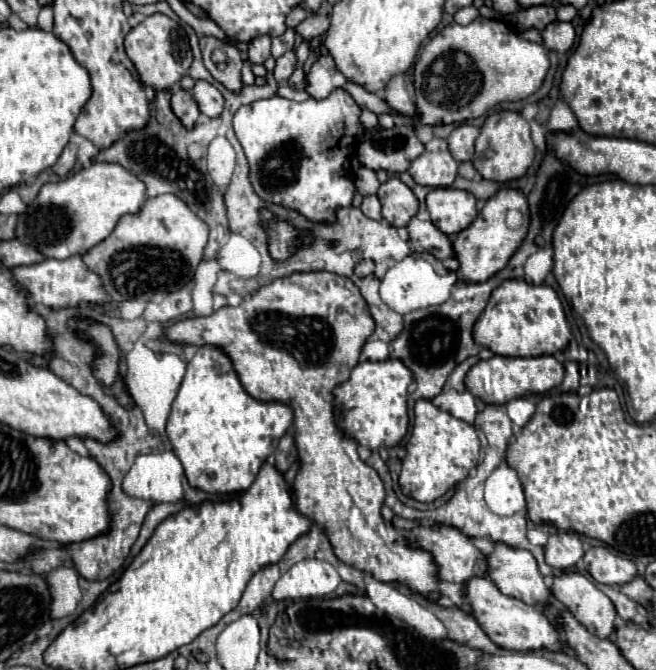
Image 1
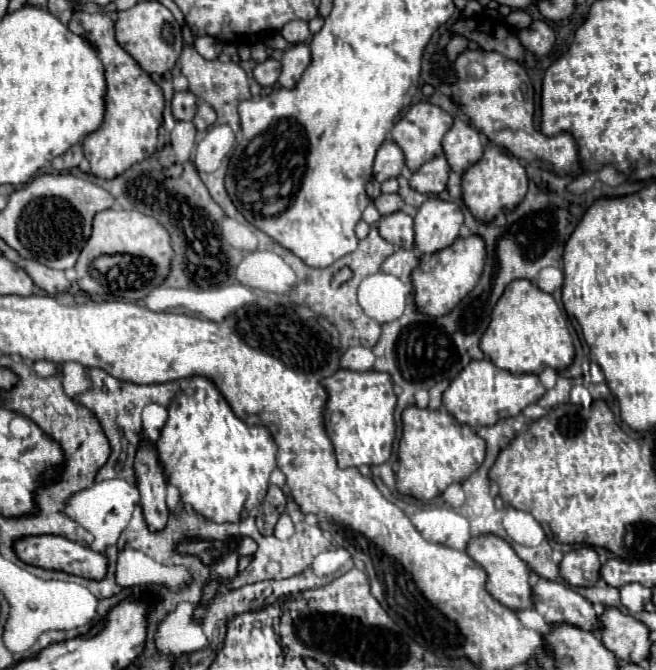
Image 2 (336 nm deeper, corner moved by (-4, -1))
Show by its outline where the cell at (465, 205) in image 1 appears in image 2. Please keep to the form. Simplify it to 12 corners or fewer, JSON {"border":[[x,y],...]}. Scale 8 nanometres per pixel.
{"border":[[427,198],[415,216],[415,248],[451,246],[463,226],[455,202]]}

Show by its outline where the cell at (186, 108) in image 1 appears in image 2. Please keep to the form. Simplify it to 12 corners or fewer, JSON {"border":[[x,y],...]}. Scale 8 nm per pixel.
{"border":[[175,92],[171,110],[175,120],[193,120],[197,98]]}

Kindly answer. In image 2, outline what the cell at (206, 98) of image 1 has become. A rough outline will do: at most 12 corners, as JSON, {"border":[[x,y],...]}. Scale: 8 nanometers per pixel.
{"border":[[201,100],[193,124],[207,130],[215,124],[215,110]]}

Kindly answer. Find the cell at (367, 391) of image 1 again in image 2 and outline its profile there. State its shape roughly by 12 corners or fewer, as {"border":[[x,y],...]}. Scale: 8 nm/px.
{"border":[[337,370],[325,428],[339,468],[389,460],[395,440],[387,372]]}

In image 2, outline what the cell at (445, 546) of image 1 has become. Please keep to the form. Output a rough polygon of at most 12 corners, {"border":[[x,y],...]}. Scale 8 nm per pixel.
{"border":[[493,534],[467,554],[487,572],[487,592],[511,610],[531,608],[529,566]]}

